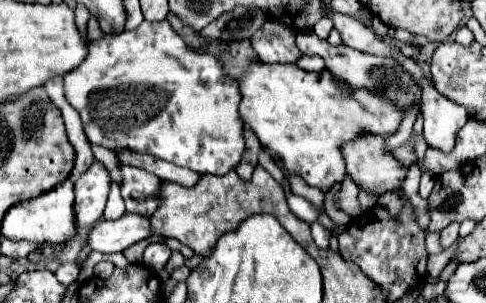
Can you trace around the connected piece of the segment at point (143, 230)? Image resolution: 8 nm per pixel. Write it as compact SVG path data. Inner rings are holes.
M132 213L122 215L116 221L100 219L88 233L88 247L100 253L124 251L128 245L142 241L152 235L148 217L138 217Z

